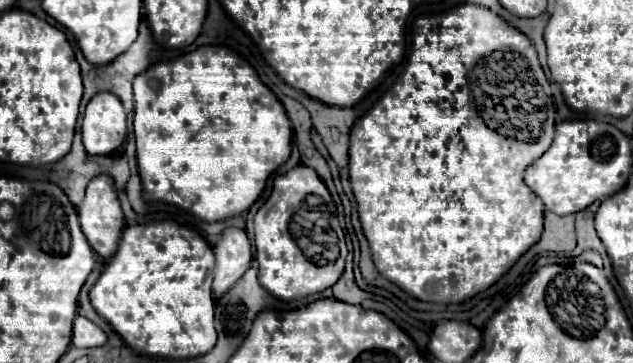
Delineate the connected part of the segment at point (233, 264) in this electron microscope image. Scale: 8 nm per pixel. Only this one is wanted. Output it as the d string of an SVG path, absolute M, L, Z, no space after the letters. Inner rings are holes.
M226 227L214 245L214 255L216 267L212 291L216 297L222 297L252 263L252 249L244 229Z

